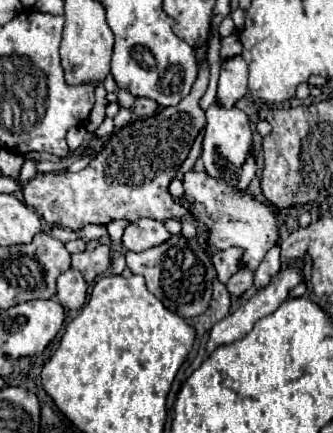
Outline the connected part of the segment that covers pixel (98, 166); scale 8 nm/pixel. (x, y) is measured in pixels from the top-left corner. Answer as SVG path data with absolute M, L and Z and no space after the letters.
M204 57L198 79L194 81L188 97L174 107L158 109L152 117L138 119L112 133L108 143L82 171L66 171L64 175L38 173L34 179L22 185L24 203L50 225L68 227L72 231L88 223L106 225L114 219L136 221L140 217L150 217L166 221L172 217L184 217L188 211L170 197L168 185L176 177L180 165L186 161L196 135L206 125L204 111L198 107L198 101L204 95L208 81L210 63Z

